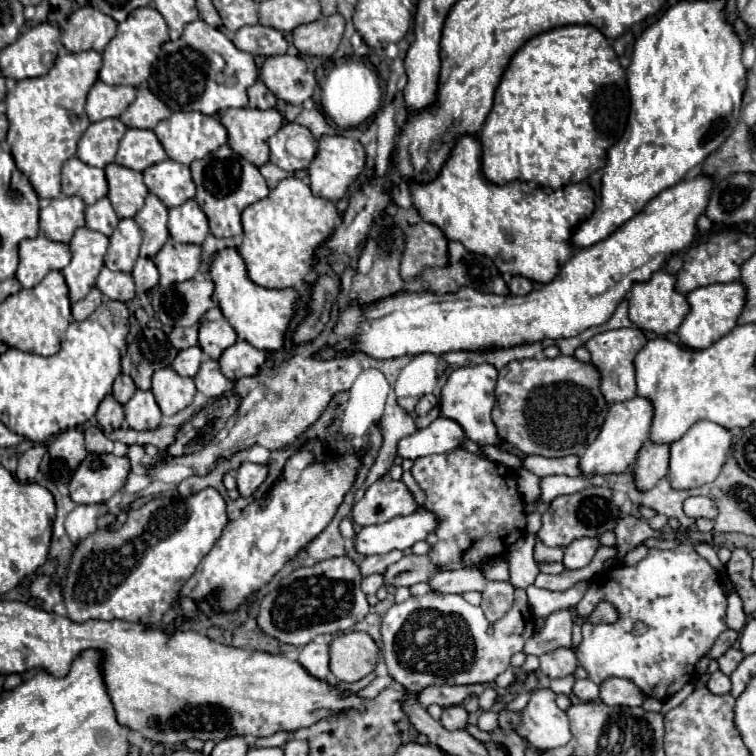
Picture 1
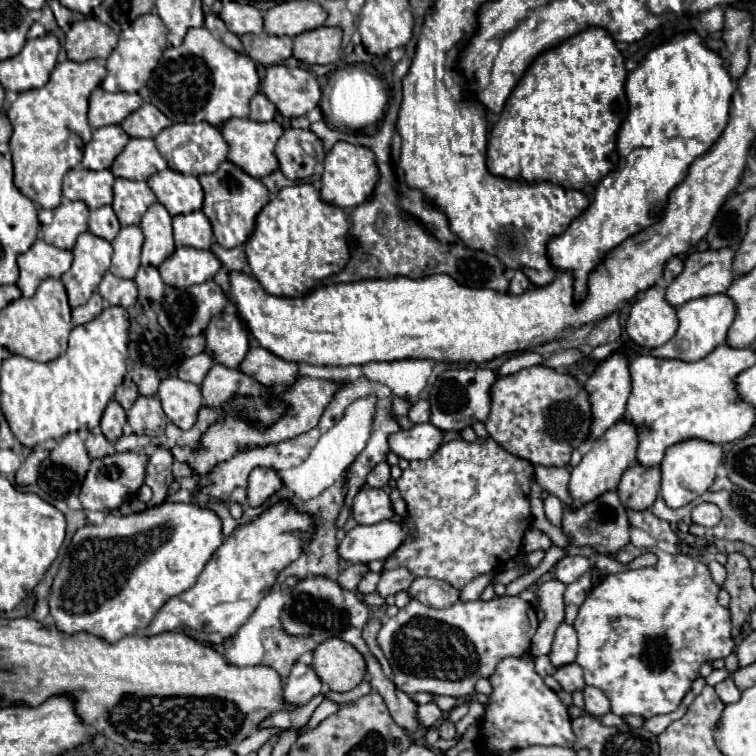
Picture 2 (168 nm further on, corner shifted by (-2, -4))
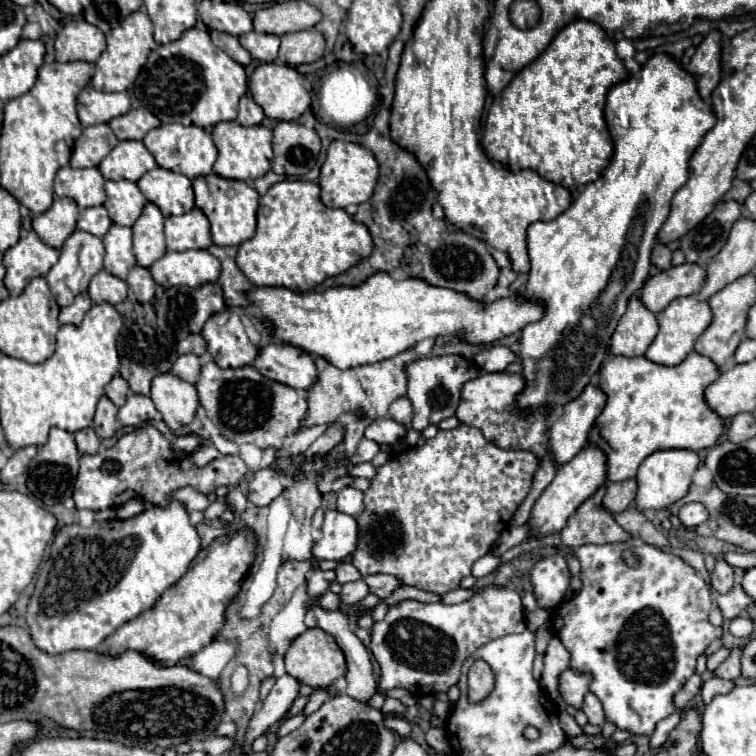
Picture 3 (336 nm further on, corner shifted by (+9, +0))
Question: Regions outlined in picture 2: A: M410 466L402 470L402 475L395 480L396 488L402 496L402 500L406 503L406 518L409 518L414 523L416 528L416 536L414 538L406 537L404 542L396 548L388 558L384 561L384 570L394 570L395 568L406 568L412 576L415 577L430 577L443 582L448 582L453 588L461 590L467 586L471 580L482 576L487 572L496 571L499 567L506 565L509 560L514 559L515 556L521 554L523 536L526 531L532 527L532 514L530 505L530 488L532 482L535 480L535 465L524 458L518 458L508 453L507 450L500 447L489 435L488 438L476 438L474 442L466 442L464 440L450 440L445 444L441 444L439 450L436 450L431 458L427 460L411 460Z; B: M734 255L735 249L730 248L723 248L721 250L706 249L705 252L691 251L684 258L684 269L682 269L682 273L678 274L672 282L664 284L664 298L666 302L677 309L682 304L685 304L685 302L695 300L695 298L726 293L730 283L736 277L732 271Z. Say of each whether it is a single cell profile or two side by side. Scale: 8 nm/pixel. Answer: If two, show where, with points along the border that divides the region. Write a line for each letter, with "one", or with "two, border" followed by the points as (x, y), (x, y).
A: one
B: one

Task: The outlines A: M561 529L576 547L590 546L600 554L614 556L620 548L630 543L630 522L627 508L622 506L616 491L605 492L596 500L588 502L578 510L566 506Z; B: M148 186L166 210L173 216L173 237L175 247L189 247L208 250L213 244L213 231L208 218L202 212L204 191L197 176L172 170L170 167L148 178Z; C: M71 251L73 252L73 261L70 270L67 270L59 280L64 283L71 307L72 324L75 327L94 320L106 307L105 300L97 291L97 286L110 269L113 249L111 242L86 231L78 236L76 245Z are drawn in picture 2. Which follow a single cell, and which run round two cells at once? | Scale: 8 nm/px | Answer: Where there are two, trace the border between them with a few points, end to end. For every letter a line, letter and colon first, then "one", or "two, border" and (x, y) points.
A: one
B: two, border (201, 209), (187, 213), (173, 216)
C: two, border (96, 291), (83, 304), (71, 309)

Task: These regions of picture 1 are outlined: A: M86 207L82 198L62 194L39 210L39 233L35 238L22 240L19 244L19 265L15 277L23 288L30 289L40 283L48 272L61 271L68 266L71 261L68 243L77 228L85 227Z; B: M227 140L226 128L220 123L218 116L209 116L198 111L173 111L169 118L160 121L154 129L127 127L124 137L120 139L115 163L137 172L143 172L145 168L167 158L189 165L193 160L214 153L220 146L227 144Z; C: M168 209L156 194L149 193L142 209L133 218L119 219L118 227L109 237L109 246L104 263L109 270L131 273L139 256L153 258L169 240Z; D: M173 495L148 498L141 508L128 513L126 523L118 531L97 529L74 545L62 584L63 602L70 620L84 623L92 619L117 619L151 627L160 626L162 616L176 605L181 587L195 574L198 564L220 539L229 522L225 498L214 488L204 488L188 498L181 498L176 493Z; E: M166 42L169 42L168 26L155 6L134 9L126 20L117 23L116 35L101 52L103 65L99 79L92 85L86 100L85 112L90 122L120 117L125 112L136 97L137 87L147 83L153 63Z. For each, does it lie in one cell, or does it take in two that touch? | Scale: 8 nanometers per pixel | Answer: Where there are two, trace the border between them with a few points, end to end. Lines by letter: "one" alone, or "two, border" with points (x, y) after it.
A: two, border (39, 233), (41, 232), (55, 241), (67, 243)
B: two, border (153, 129), (153, 133), (167, 157)
C: two, border (133, 218), (142, 237), (138, 251), (139, 255)
D: one
E: two, border (98, 79), (106, 83), (134, 85), (136, 87)

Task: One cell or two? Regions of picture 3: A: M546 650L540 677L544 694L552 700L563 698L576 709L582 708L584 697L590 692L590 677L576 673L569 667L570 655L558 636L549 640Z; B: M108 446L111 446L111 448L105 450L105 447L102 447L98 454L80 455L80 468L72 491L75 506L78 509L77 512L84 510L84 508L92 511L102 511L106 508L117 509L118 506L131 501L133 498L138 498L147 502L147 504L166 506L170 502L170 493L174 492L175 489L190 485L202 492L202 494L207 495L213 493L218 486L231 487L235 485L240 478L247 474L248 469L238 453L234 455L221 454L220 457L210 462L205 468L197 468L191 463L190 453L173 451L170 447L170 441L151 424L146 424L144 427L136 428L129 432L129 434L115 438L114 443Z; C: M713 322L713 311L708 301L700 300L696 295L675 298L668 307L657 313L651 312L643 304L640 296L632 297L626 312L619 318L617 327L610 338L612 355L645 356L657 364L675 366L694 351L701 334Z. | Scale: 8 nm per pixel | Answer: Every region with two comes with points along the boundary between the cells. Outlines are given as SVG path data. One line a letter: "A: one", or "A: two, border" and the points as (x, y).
A: two, border (569, 668), (557, 678), (557, 688), (560, 696)
B: one
C: two, border (656, 313), (658, 331), (644, 352), (644, 355)

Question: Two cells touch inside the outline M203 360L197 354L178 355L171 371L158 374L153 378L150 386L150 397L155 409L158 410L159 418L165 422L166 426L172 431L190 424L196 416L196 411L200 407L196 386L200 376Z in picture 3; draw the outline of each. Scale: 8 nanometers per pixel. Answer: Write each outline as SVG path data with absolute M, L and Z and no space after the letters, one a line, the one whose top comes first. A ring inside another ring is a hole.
M183 354L178 355L175 363L171 367L170 374L190 382L190 384L197 383L200 376L203 360L197 354Z
M170 372L158 374L150 386L150 397L159 418L172 431L190 424L200 407L194 384L185 382Z

